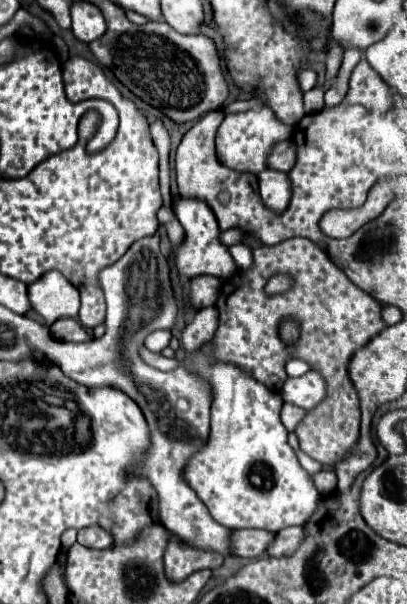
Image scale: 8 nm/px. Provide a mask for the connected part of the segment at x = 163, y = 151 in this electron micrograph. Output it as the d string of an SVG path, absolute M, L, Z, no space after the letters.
M157 120L151 124L151 138L159 152L159 170L161 170L161 194L163 194L163 206L171 206L172 196L170 191L170 164L169 155L171 140L163 122Z

